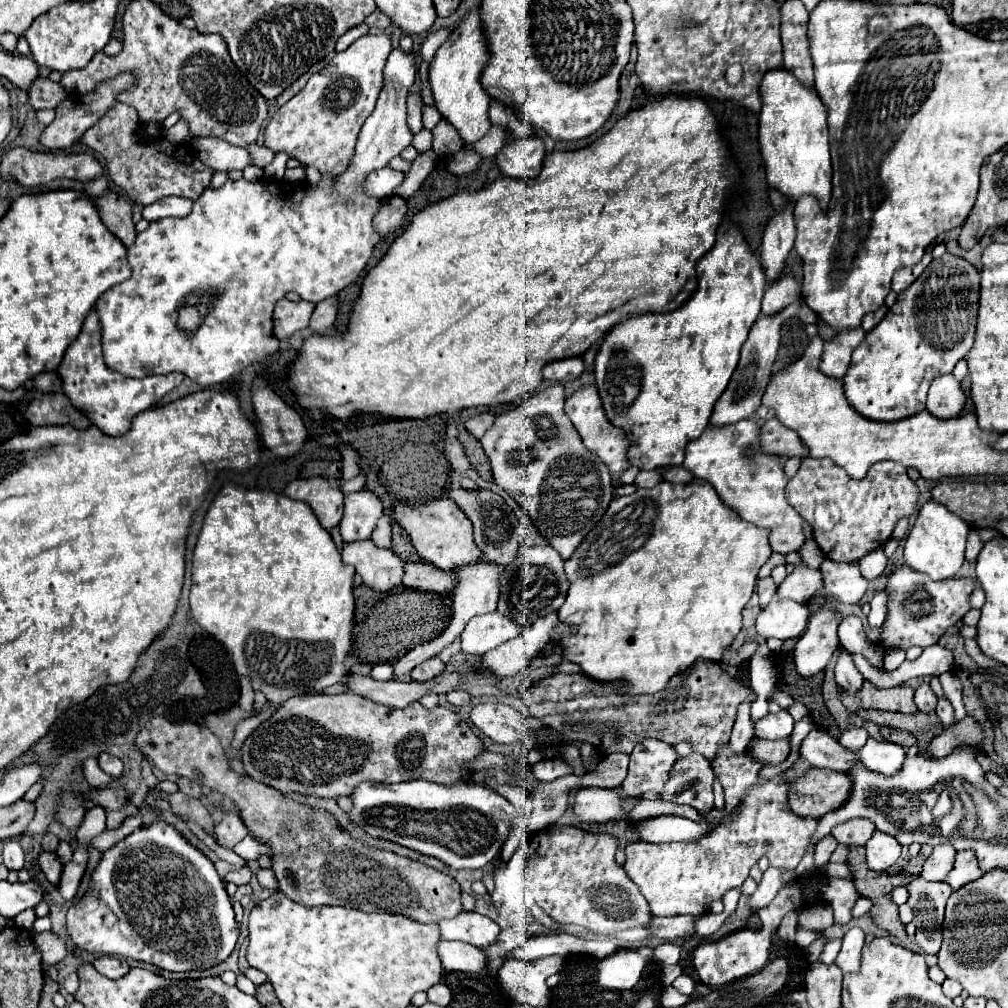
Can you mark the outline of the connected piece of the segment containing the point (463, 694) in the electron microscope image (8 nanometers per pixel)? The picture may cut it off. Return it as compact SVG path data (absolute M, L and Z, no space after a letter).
M450 690L448 694L446 694L446 698L448 698L448 702L452 704L452 706L466 706L466 702L470 702L470 694L466 692L466 690Z

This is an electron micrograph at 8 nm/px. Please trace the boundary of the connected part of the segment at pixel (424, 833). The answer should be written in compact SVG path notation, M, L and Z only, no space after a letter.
M410 780L410 782L400 782L400 784L362 782L352 794L352 802L354 802L354 808L348 814L350 820L360 824L370 836L386 838L400 846L416 850L420 854L434 856L456 870L484 868L500 852L504 840L508 838L510 828L514 826L514 818L520 814L520 810L512 806L506 798L502 798L494 790L476 782L462 782L448 788L426 782L426 780Z

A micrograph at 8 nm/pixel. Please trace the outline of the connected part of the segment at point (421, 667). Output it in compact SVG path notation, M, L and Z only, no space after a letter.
M434 656L434 658L428 658L428 660L424 660L422 664L418 664L418 666L410 672L410 676L412 676L412 680L416 680L416 682L428 682L428 680L432 680L434 676L438 676L442 670L444 670L444 662L442 662L438 656Z

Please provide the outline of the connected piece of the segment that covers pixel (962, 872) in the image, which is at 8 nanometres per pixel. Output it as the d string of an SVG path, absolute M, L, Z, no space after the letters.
M972 850L966 852L958 852L956 854L956 864L952 868L952 872L948 874L946 882L952 886L952 890L958 890L960 886L978 880L984 876L984 870L978 866L978 858Z

